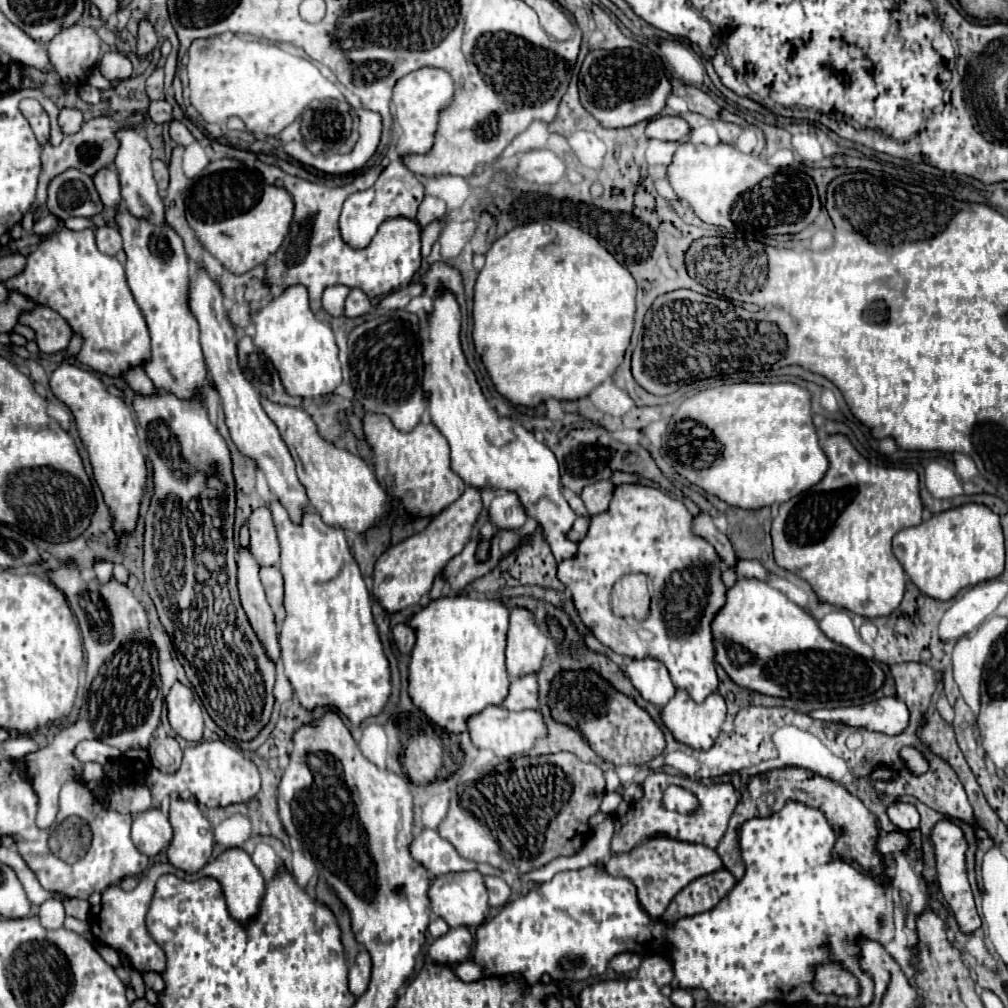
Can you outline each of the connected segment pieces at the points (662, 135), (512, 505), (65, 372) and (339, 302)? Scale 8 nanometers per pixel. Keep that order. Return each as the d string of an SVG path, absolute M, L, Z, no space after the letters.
M659 116L647 124L645 134L647 134L647 138L683 142L689 138L691 126L681 116Z
M509 490L495 494L489 506L489 516L499 530L519 530L527 520L527 514L519 496Z
M59 366L51 376L51 390L55 398L67 404L73 412L77 434L87 448L93 478L103 492L113 520L113 530L117 534L133 534L139 522L139 508L147 492L147 462L139 446L133 412L127 408L123 398L109 394L93 372L85 372L77 366Z
M329 286L325 292L323 292L323 308L333 316L333 318L339 318L345 310L345 298L349 294L349 288L347 286Z

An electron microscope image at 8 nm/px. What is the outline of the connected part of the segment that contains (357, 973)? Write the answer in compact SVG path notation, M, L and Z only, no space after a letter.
M361 950L355 958L355 964L349 968L349 990L355 998L359 998L369 984L371 978L371 956L367 950Z

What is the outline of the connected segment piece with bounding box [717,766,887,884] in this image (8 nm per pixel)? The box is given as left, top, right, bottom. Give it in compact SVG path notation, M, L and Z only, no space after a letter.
M787 766L787 768L775 768L769 770L767 774L759 774L753 776L747 784L745 794L741 794L741 804L737 804L731 820L729 820L729 828L725 832L725 836L721 838L719 846L717 846L717 854L723 860L723 866L737 878L741 880L745 874L745 862L741 858L741 846L739 846L739 832L741 826L751 820L751 818L765 818L773 812L779 812L789 800L793 802L801 802L805 806L817 808L821 812L825 812L827 822L831 824L831 828L837 832L837 842L835 842L835 852L845 860L851 860L855 864L861 866L861 870L865 870L865 874L869 874L871 878L875 878L881 884L887 884L887 876L885 876L885 862L883 862L883 854L877 850L877 842L879 842L879 824L873 812L869 812L869 808L851 792L847 792L841 784L835 784L829 778L823 778L811 770L805 768L795 768L795 766Z

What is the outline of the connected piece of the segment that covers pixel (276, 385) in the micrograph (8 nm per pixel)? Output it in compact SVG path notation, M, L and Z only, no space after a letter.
M243 336L239 340L239 364L247 380L261 392L265 394L271 402L277 404L287 404L287 406L301 406L303 398L299 396L289 396L279 380L277 370L269 362L269 358L253 344L249 336Z

